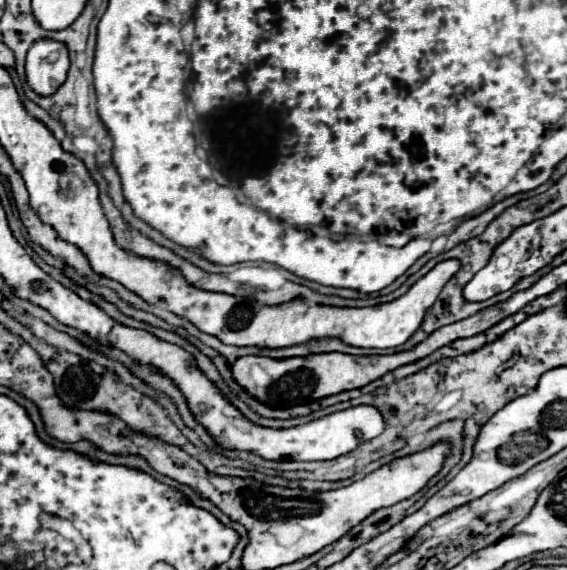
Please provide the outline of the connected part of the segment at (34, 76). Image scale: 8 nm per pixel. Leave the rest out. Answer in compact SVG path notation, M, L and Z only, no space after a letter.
M37 40L25 62L25 76L31 90L39 96L51 96L65 82L69 70L69 54L55 40Z

